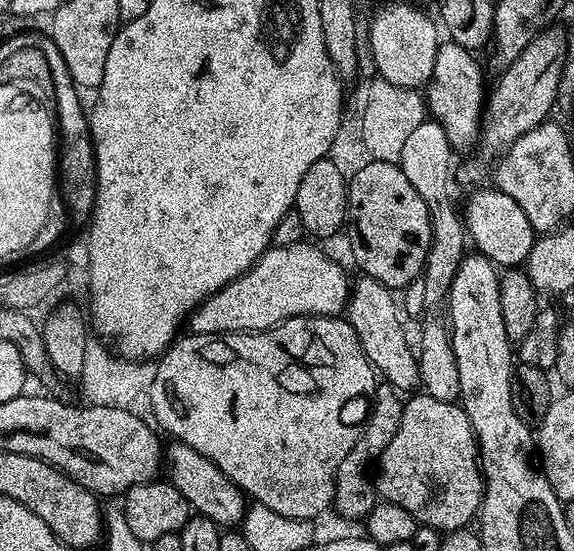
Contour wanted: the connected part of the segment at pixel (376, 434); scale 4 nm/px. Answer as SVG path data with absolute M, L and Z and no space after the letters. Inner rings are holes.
M383 381L376 386L375 398L371 401L371 413L363 424L361 437L357 437L357 445L349 449L345 461L341 461L341 469L337 469L335 478L335 501L333 511L343 519L366 520L368 513L375 508L377 492L373 478L373 464L381 453L385 453L385 445L393 441L397 429L401 425L401 413L404 400L400 392L396 391L390 383Z

